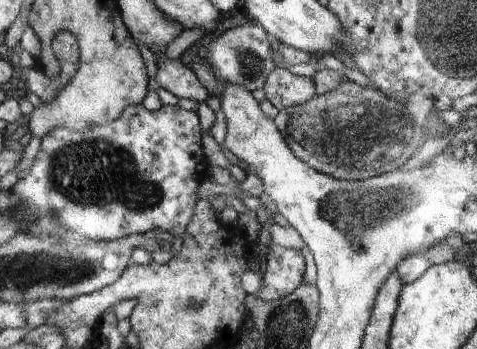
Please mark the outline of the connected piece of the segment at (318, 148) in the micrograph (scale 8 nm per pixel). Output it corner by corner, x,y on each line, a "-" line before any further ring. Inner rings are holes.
344,80
338,88
312,100
279,110
276,128
300,160
340,180
364,180
398,169
405,164
428,137
424,126
418,127
404,104
383,92
364,88

